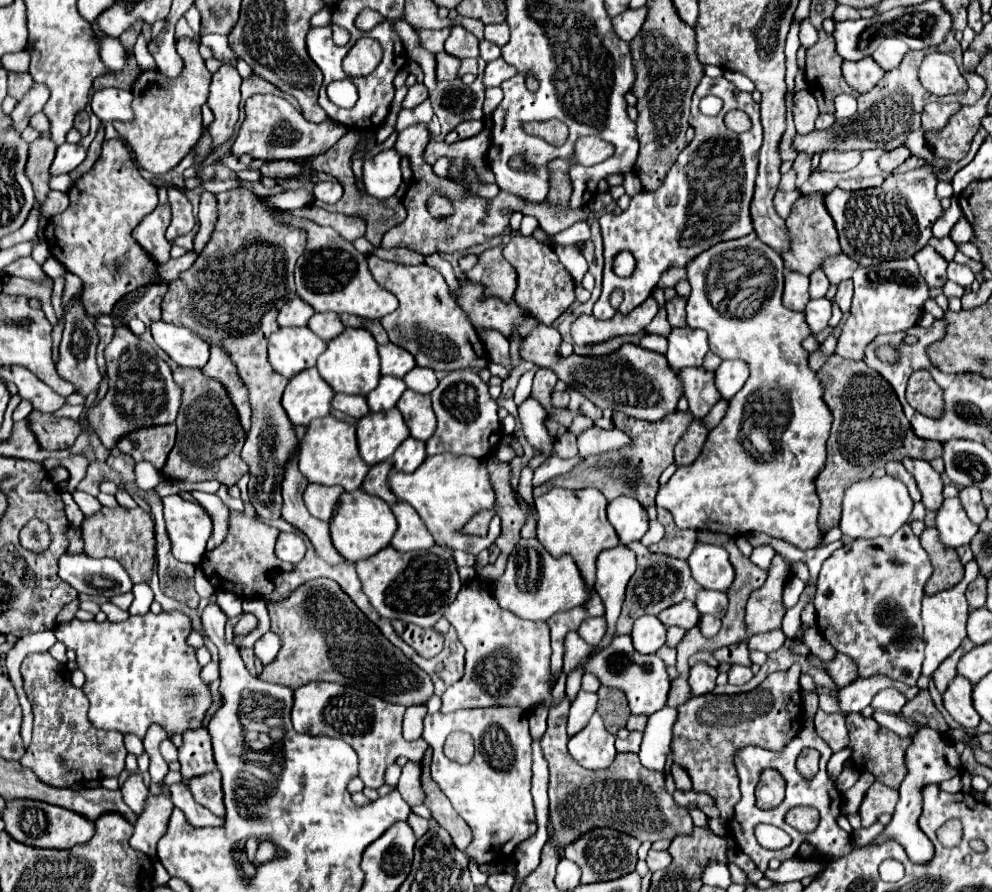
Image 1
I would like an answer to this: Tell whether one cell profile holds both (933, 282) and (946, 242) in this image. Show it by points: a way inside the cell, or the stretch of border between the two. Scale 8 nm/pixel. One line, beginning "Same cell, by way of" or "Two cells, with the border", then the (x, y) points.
Two cells, with the border (928, 245), (932, 246), (932, 248), (934, 248), (934, 250), (936, 250), (938, 254), (941, 254), (949, 263)

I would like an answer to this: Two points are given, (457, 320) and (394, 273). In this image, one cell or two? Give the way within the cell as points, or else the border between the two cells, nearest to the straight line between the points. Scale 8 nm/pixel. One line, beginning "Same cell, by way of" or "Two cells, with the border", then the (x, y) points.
Same cell, by way of (431, 310)

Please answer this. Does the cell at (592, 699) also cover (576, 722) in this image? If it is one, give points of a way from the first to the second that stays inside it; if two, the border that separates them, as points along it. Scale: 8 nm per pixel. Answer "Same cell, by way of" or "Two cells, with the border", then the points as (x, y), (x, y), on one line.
Same cell, by way of (579, 710)

